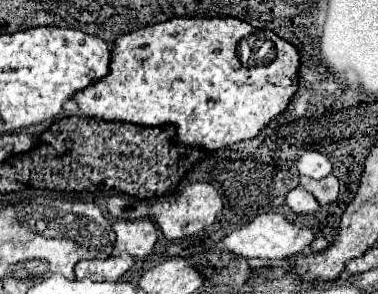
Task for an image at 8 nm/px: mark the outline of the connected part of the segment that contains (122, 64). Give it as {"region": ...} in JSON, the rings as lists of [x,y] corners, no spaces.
{"region":[[[171,18],[121,34],[111,48],[109,74],[73,94],[85,116],[139,126],[173,126],[175,142],[201,150],[219,150],[255,138],[267,122],[285,110],[297,86],[299,54],[271,30],[255,30],[237,18]]]}

